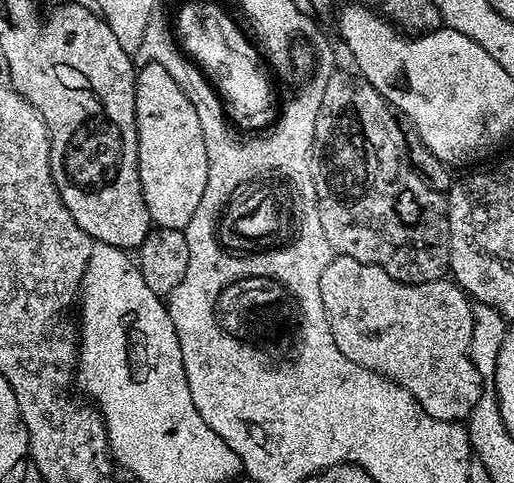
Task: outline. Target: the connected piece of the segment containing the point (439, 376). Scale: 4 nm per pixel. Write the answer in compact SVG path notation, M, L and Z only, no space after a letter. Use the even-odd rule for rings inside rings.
M339 255L322 271L322 307L338 343L338 351L346 359L354 359L362 367L382 375L387 381L402 386L434 419L463 422L474 411L482 391L482 379L470 359L473 302L467 293L451 279L407 285L394 279L370 263L358 263Z

